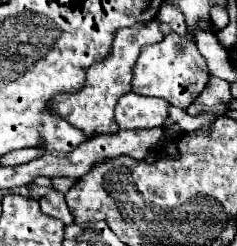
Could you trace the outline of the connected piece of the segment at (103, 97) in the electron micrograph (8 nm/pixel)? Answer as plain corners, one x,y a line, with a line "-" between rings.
152,21
118,29
114,33
110,53
102,61
96,61
94,65
90,65
90,69
86,69
86,83
74,93
64,93
64,91
56,93
50,101
52,111
58,117
66,119
70,125
86,131
88,137
100,135
100,133
116,133
118,125
114,123
114,105
124,93
130,91
132,67
140,55
140,49
142,45
158,43
162,37
164,35
158,31
158,23
152,23

